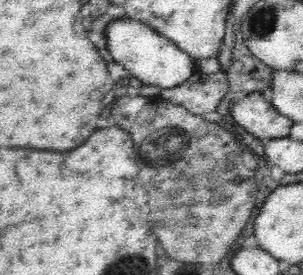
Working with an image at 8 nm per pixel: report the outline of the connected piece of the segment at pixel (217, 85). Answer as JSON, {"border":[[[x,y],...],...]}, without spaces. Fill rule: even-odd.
{"border":[[[225,70],[214,74],[199,75],[192,86],[175,86],[163,90],[160,96],[175,105],[183,106],[195,116],[216,111],[221,99],[227,93],[231,78]]]}

